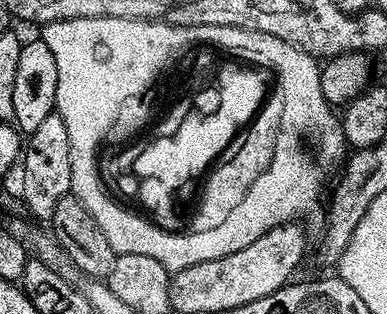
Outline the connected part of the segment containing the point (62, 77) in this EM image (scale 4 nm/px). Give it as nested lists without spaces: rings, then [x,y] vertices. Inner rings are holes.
[[[105,16],[102,18],[55,20],[54,22],[43,25],[42,38],[46,42],[46,46],[50,46],[50,50],[54,53],[54,62],[58,62],[58,94],[56,95],[56,111],[59,112],[62,122],[66,122],[66,134],[70,134],[70,158],[72,159],[71,195],[77,196],[77,198],[79,198],[82,202],[82,206],[86,206],[86,210],[90,210],[90,214],[94,218],[94,222],[98,222],[98,226],[102,230],[102,234],[106,234],[106,242],[110,242],[110,246],[117,252],[117,254],[121,252],[125,252],[126,254],[147,254],[149,258],[155,258],[157,262],[162,262],[162,266],[166,266],[169,273],[180,272],[186,266],[194,266],[198,262],[210,262],[214,258],[222,258],[226,254],[234,254],[238,250],[246,250],[246,246],[250,246],[250,242],[258,242],[258,238],[262,238],[262,234],[266,234],[270,230],[274,230],[274,226],[299,221],[301,219],[299,216],[308,216],[311,212],[318,211],[319,208],[321,211],[322,200],[320,204],[320,195],[324,192],[324,176],[320,173],[319,166],[316,165],[310,157],[304,156],[303,150],[300,149],[300,139],[302,139],[307,132],[313,132],[314,135],[321,136],[321,138],[324,139],[326,147],[336,148],[339,144],[343,145],[345,143],[345,138],[343,132],[340,130],[337,117],[335,115],[332,117],[333,109],[330,107],[327,98],[322,94],[322,82],[320,81],[321,65],[318,63],[317,57],[306,54],[300,48],[290,46],[290,42],[282,42],[282,38],[274,38],[274,34],[262,34],[261,32],[251,32],[245,28],[231,28],[230,26],[174,26],[172,24],[172,78],[170,78],[170,84],[168,84],[164,90],[156,90],[156,88],[154,88],[154,20],[127,20],[126,18],[106,18]],[[222,48],[240,48],[240,52],[242,52],[242,48],[246,48],[246,50],[252,50],[252,52],[254,52],[254,56],[256,56],[258,60],[268,62],[268,64],[274,64],[274,66],[276,66],[276,70],[278,70],[278,74],[280,74],[280,80],[282,80],[282,90],[284,90],[284,98],[286,98],[286,102],[284,102],[284,132],[286,132],[286,134],[282,134],[280,138],[272,138],[272,170],[256,182],[256,186],[254,186],[254,190],[252,190],[250,198],[246,198],[246,200],[232,200],[232,190],[208,190],[208,186],[210,186],[210,182],[212,182],[214,174],[216,174],[222,166],[230,164],[230,162],[232,162],[232,160],[240,154],[240,150],[246,146],[246,144],[242,142],[242,134],[244,134],[246,122],[250,122],[250,120],[252,120],[252,116],[254,116],[254,112],[252,112],[252,110],[254,110],[254,106],[256,106],[256,102],[258,102],[258,92],[262,92],[262,88],[264,88],[264,76],[262,76],[262,74],[246,74],[246,72],[236,72],[236,70],[232,70],[232,72],[230,72],[230,70],[228,70],[228,72],[224,72],[224,76],[232,76],[232,78],[222,78]],[[196,74],[214,74],[214,76],[218,76],[218,78],[214,78],[214,80],[216,80],[216,84],[218,84],[218,86],[216,86],[216,88],[218,88],[218,92],[208,90],[208,96],[206,96],[206,86],[202,86],[202,96],[200,96],[200,92],[198,92],[198,96],[196,96]],[[222,80],[224,80],[224,84],[226,84],[226,86],[224,86],[224,92],[228,90],[228,92],[232,92],[232,96],[234,96],[234,106],[232,106],[232,110],[226,110],[226,106],[222,106]],[[88,106],[126,106],[128,110],[136,112],[136,114],[138,114],[138,116],[142,116],[144,120],[142,120],[142,122],[118,122],[118,126],[122,126],[122,128],[88,128]]]

